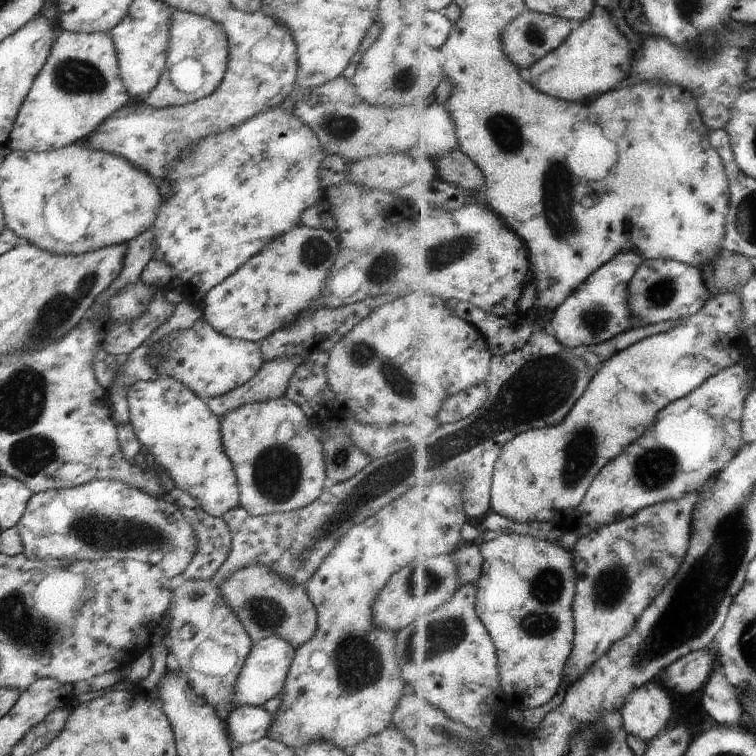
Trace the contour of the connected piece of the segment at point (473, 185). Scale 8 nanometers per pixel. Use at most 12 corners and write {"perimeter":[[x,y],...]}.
{"perimeter":[[459,148],[438,163],[439,177],[464,189],[478,190],[487,179]]}

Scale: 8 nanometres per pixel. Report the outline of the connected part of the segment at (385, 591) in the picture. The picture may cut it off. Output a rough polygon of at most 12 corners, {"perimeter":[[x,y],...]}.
{"perimeter":[[452,555],[398,570],[373,604],[396,634],[461,589]]}

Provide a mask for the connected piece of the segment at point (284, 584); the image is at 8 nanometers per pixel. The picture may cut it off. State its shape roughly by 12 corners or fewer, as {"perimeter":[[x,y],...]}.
{"perimeter":[[244,566],[218,588],[253,642],[317,630],[305,586]]}

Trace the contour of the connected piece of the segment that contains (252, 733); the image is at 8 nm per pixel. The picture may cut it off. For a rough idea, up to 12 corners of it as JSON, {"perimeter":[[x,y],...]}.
{"perimeter":[[240,706],[226,720],[240,744],[267,737],[276,713]]}

